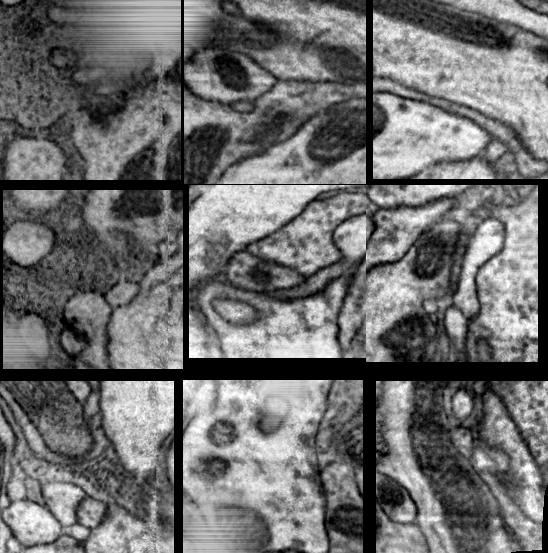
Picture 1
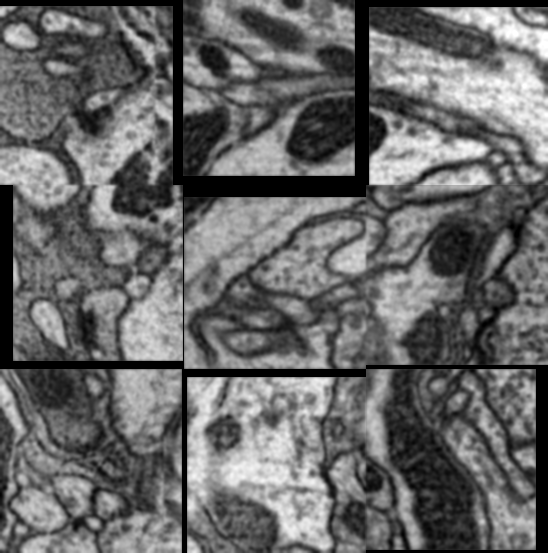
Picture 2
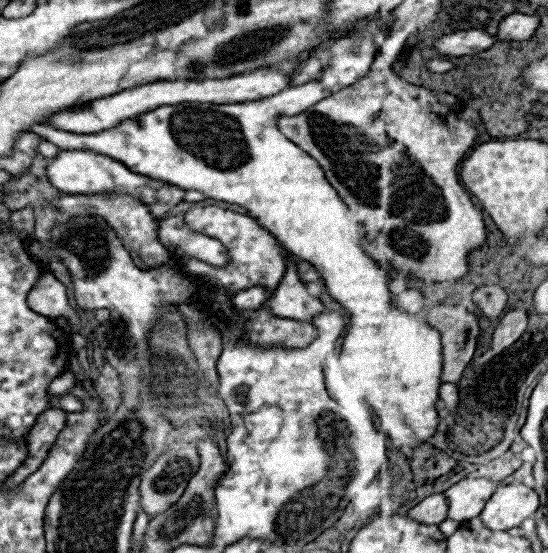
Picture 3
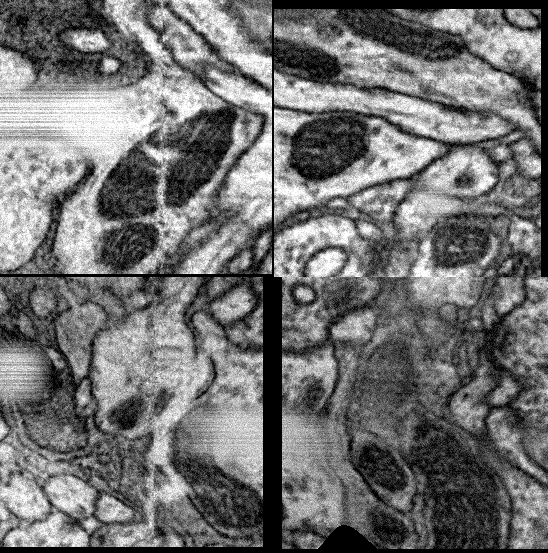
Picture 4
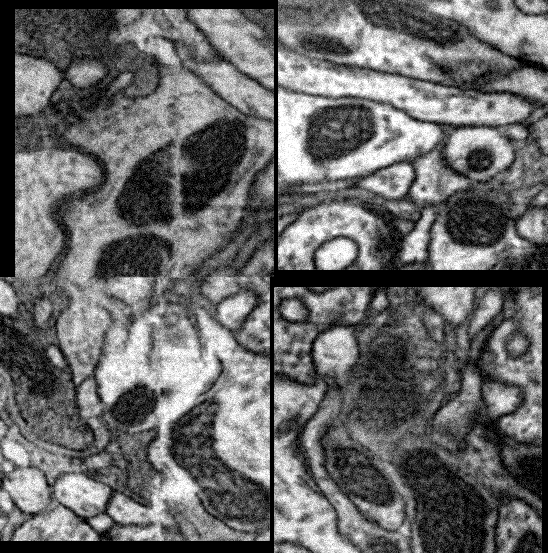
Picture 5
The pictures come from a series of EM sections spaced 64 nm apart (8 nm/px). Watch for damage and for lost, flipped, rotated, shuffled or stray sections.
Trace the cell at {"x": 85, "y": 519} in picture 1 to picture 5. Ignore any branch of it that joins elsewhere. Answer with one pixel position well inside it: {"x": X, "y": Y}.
{"x": 122, "y": 510}

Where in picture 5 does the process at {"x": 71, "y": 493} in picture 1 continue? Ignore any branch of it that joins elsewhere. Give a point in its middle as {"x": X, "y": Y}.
{"x": 77, "y": 493}

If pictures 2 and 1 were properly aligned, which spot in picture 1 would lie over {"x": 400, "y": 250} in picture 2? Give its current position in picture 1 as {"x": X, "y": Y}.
{"x": 389, "y": 247}

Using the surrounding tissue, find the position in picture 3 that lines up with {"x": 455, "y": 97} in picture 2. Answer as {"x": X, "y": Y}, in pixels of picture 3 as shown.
{"x": 95, "y": 90}

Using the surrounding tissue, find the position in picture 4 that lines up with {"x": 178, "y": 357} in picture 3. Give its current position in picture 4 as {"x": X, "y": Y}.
{"x": 376, "y": 352}

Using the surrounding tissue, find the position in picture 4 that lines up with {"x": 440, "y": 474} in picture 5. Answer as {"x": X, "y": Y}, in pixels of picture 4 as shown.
{"x": 453, "y": 459}

